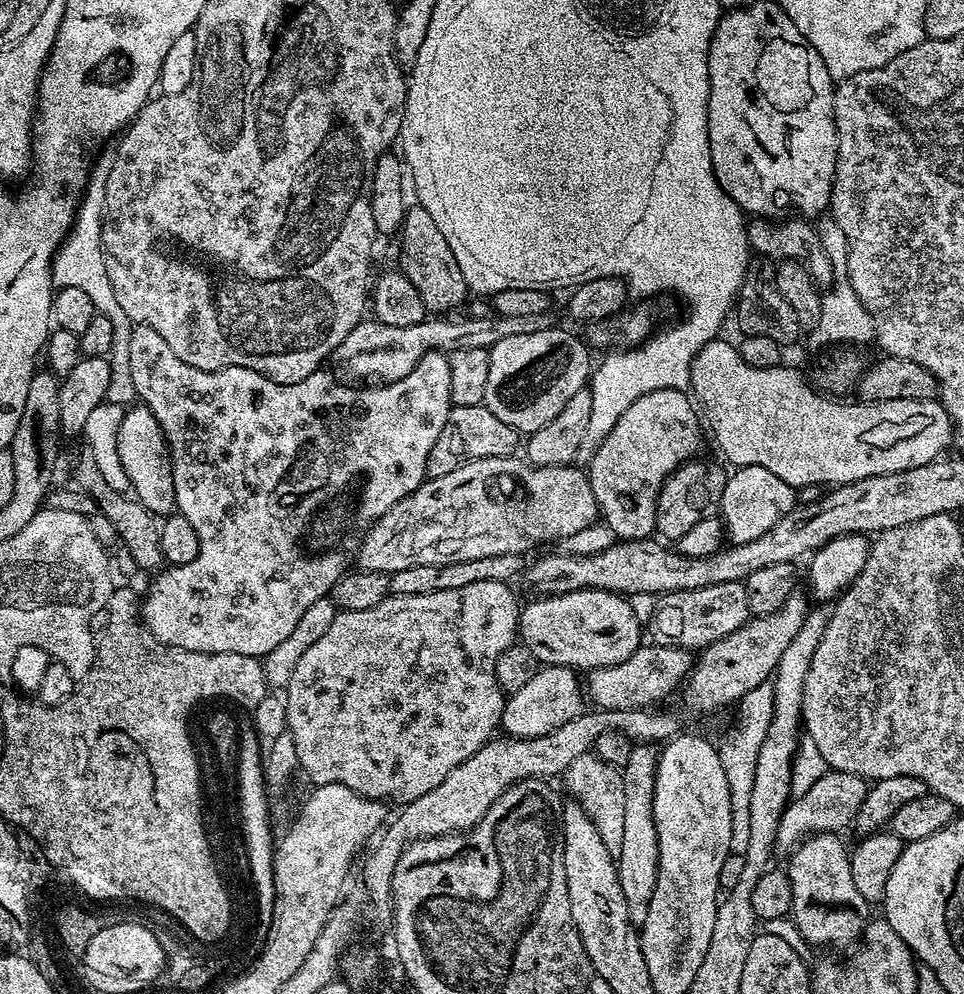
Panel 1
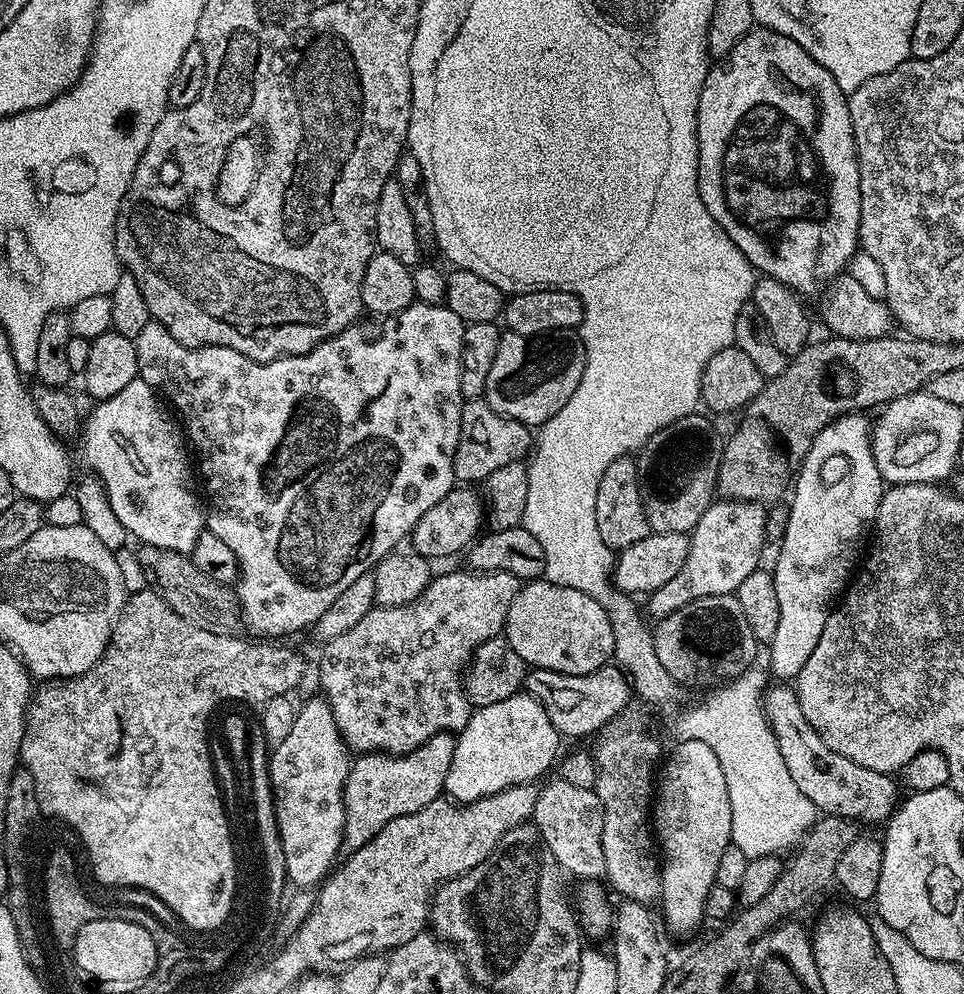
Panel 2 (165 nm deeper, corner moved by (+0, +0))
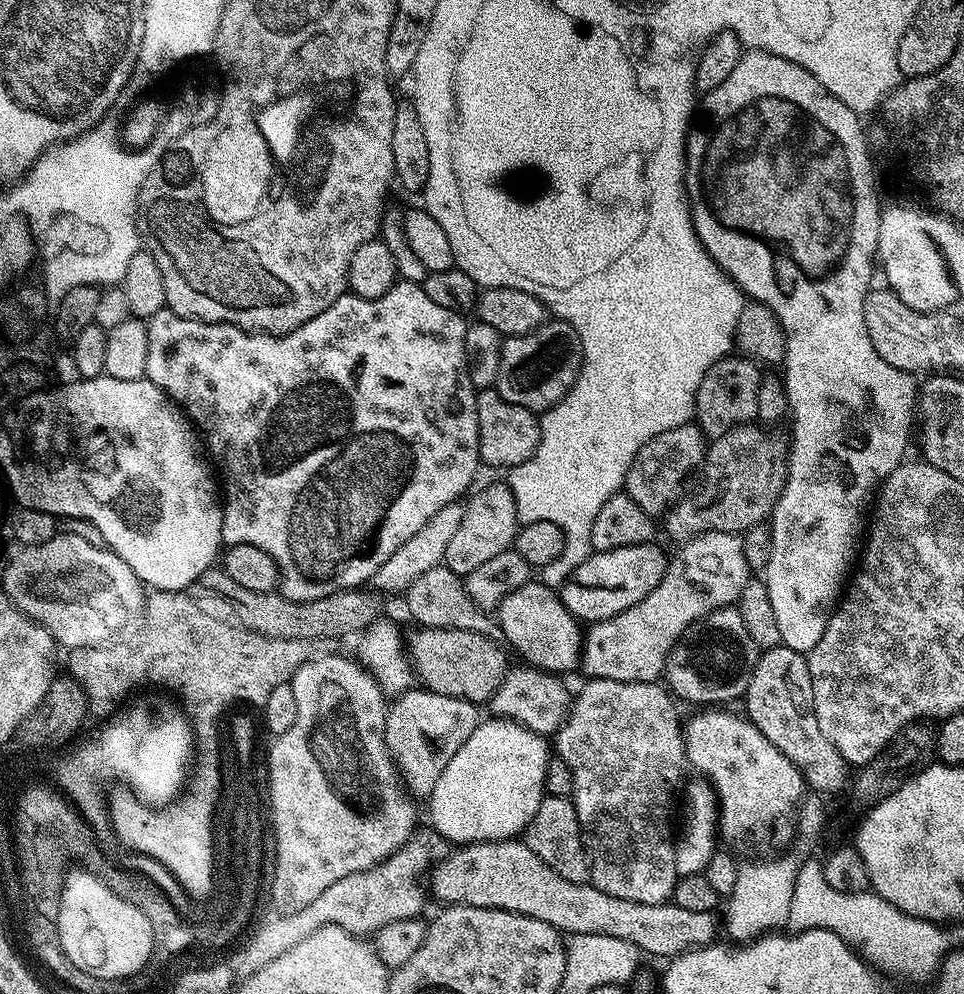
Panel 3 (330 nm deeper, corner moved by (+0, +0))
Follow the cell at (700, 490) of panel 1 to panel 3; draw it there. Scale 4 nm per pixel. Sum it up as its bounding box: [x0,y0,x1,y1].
[623,422,706,518]

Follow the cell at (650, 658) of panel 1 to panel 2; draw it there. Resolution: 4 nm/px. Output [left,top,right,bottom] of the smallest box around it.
[524,664,632,738]

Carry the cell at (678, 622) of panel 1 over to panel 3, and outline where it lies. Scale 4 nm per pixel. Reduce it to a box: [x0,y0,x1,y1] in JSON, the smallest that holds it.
[663,606,761,706]

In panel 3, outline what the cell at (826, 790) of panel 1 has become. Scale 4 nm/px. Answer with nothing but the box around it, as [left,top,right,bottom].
[426,838,718,958]

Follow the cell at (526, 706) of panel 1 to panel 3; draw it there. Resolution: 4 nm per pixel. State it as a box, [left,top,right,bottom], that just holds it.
[427,718,550,846]

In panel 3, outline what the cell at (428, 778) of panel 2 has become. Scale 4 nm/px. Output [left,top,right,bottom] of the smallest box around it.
[384,686,481,797]

